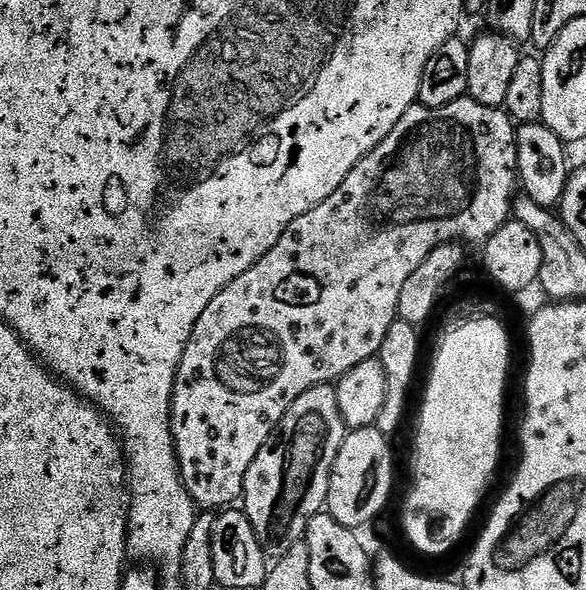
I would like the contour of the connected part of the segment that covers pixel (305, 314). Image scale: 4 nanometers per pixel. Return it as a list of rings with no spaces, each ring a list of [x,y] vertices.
[[[466,96],[455,100],[451,104],[447,104],[443,108],[432,110],[426,106],[414,104],[407,112],[403,112],[403,120],[399,120],[399,124],[395,124],[395,128],[391,128],[388,136],[370,154],[363,156],[363,160],[359,160],[359,164],[355,164],[355,168],[351,168],[347,180],[343,180],[343,184],[339,184],[339,188],[335,188],[335,192],[331,196],[327,196],[327,200],[323,200],[323,204],[311,208],[311,212],[299,216],[299,220],[292,222],[287,228],[287,232],[283,232],[283,236],[279,236],[279,244],[275,244],[275,248],[271,248],[271,252],[267,252],[267,256],[263,256],[251,268],[247,268],[247,272],[243,272],[243,276],[239,276],[234,282],[227,284],[227,288],[223,288],[223,292],[219,292],[219,296],[215,296],[215,300],[211,300],[211,304],[207,304],[207,312],[203,312],[203,316],[199,316],[199,320],[191,332],[191,340],[185,345],[183,360],[177,369],[175,384],[173,385],[173,399],[171,400],[171,416],[169,417],[171,432],[173,433],[173,443],[177,449],[177,463],[181,469],[181,482],[187,488],[187,492],[193,497],[194,506],[205,512],[217,512],[222,508],[232,507],[236,503],[233,501],[236,498],[238,501],[245,493],[247,468],[251,468],[251,464],[255,464],[255,456],[259,456],[259,448],[263,448],[263,444],[267,444],[270,436],[277,433],[277,426],[283,420],[283,416],[287,416],[291,404],[295,404],[295,400],[299,396],[303,396],[303,392],[307,392],[316,386],[336,383],[337,379],[342,378],[347,372],[351,372],[351,368],[355,368],[355,364],[363,364],[363,360],[378,357],[381,353],[383,336],[387,336],[387,328],[391,328],[391,324],[398,321],[397,309],[399,308],[399,295],[403,292],[403,284],[407,284],[407,280],[411,280],[411,272],[415,272],[415,268],[419,268],[419,264],[423,264],[423,260],[427,260],[427,256],[431,256],[431,252],[435,252],[435,248],[445,246],[449,242],[458,242],[461,244],[470,244],[469,242],[484,244],[488,242],[492,234],[499,232],[499,228],[510,221],[513,213],[513,199],[518,193],[518,190],[517,132],[513,119],[505,113],[504,109],[495,106],[484,106],[483,104],[479,104],[475,99]]]

